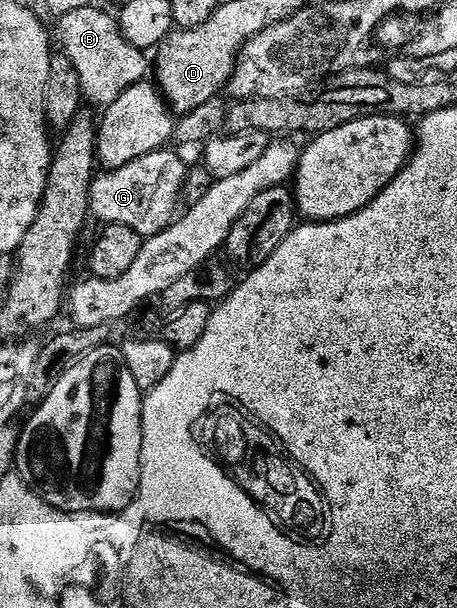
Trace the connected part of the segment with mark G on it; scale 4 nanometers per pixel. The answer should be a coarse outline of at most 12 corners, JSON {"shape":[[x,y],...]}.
{"shape":[[165,147],[101,172],[91,216],[134,230],[172,224],[190,169]]}

